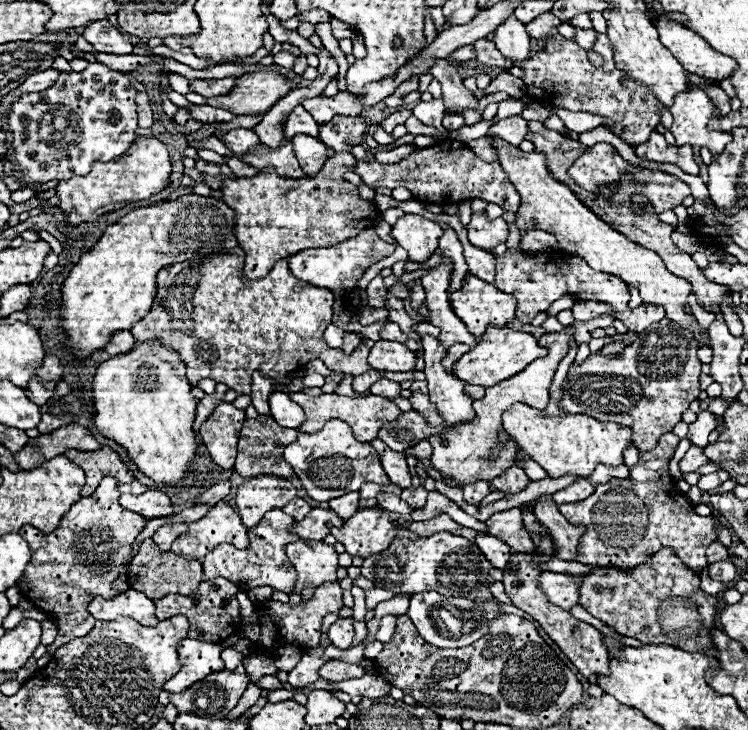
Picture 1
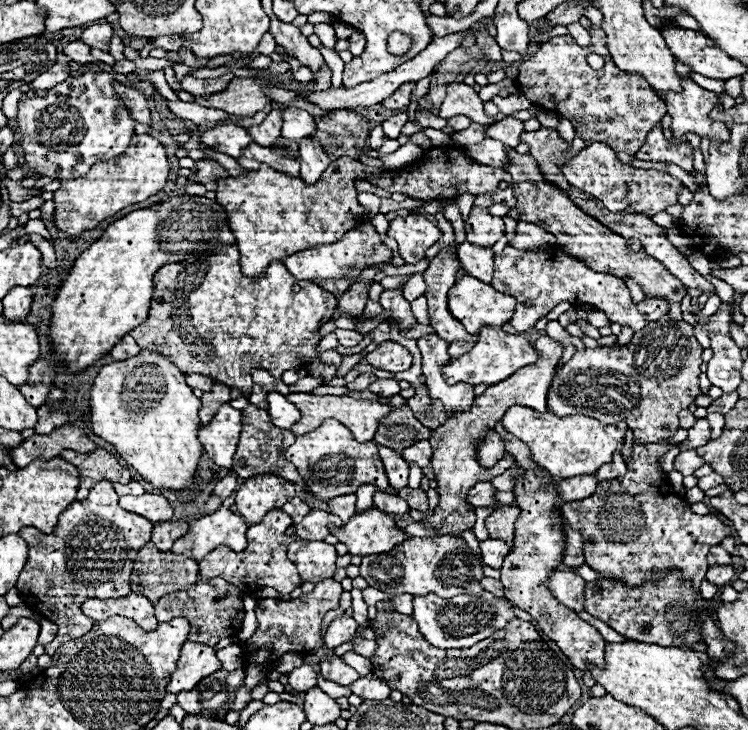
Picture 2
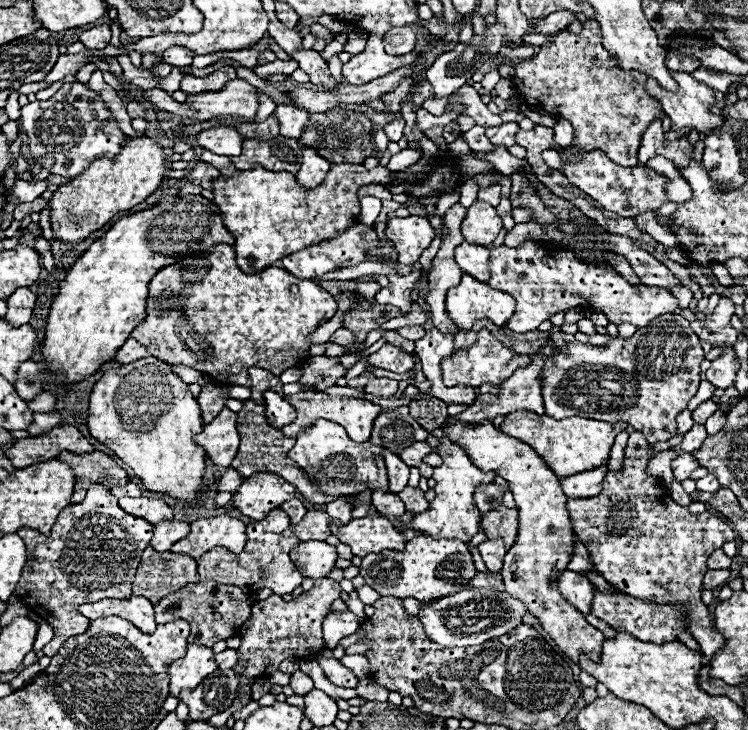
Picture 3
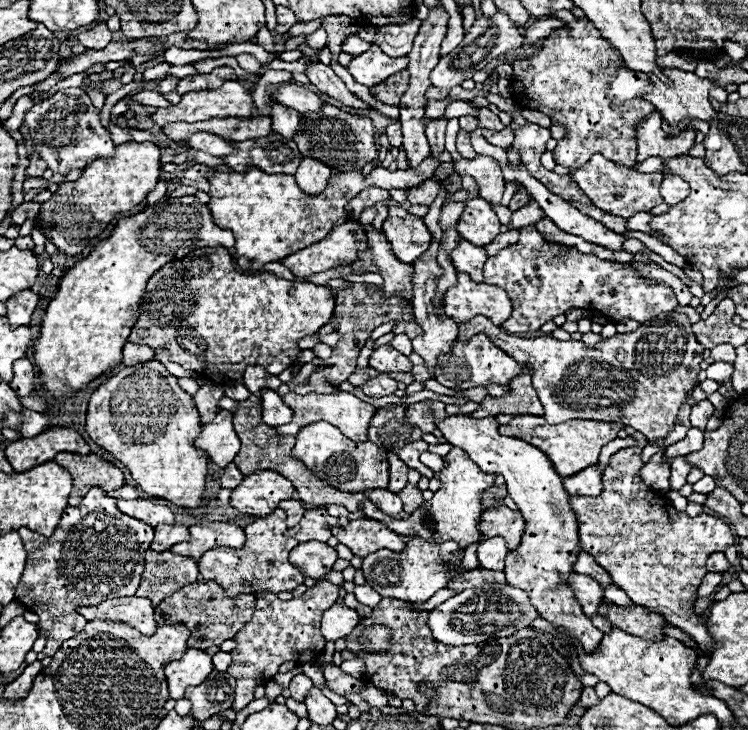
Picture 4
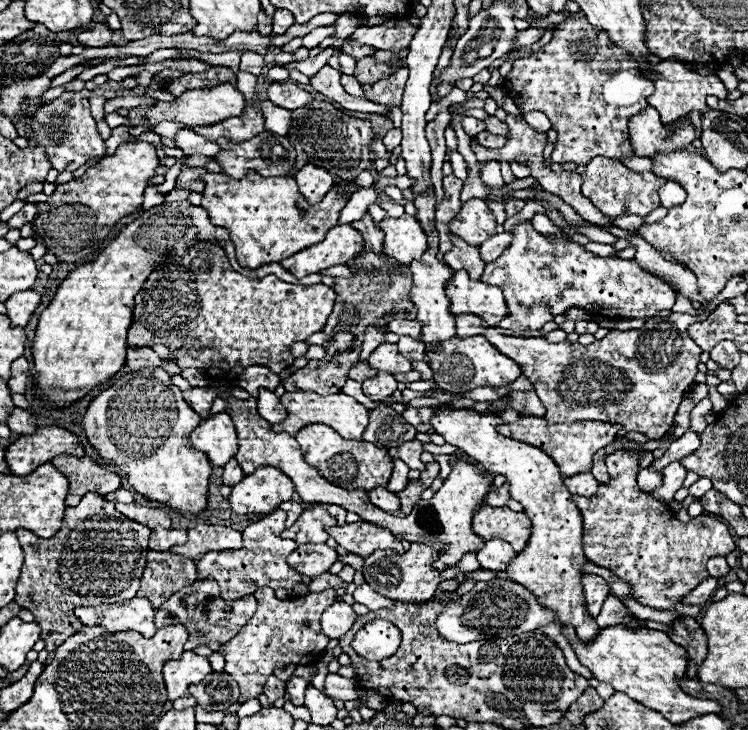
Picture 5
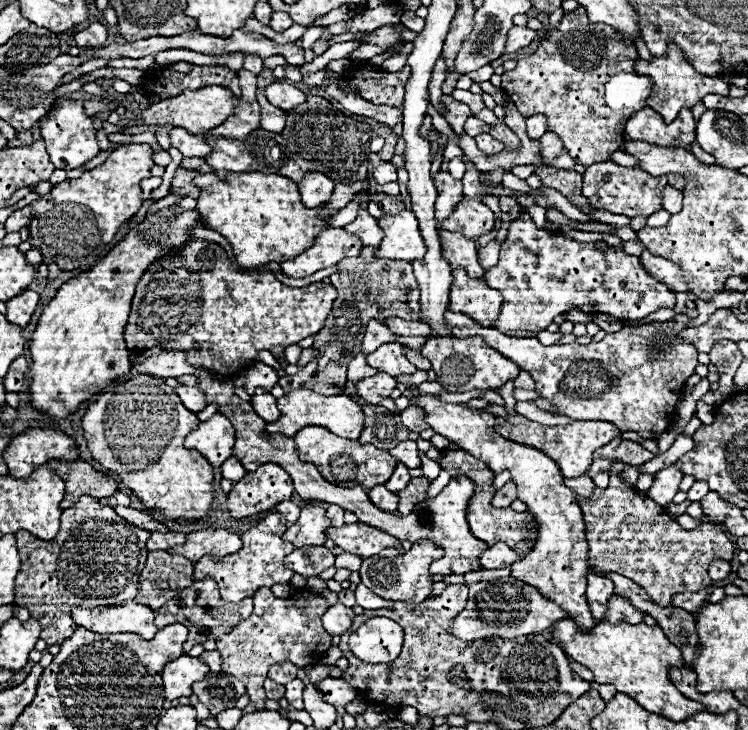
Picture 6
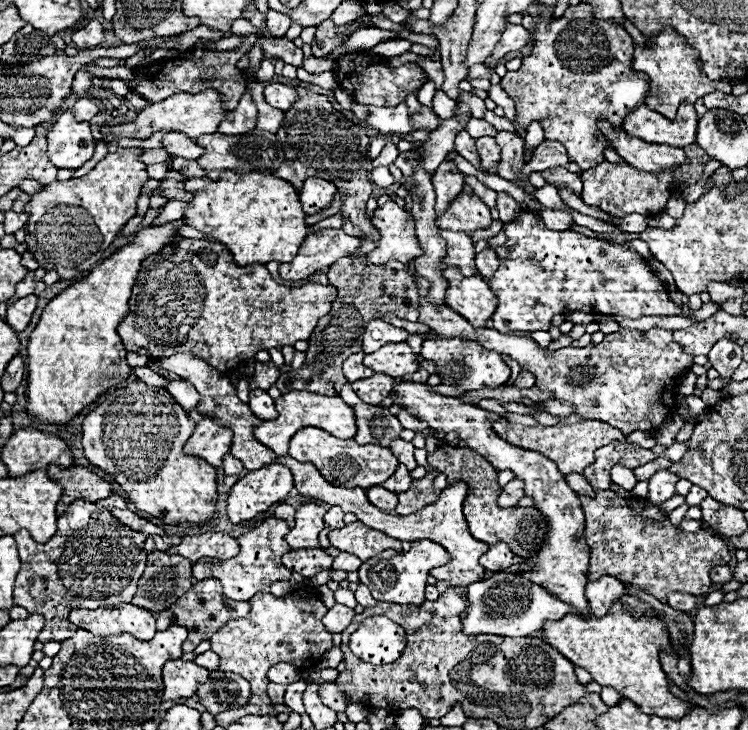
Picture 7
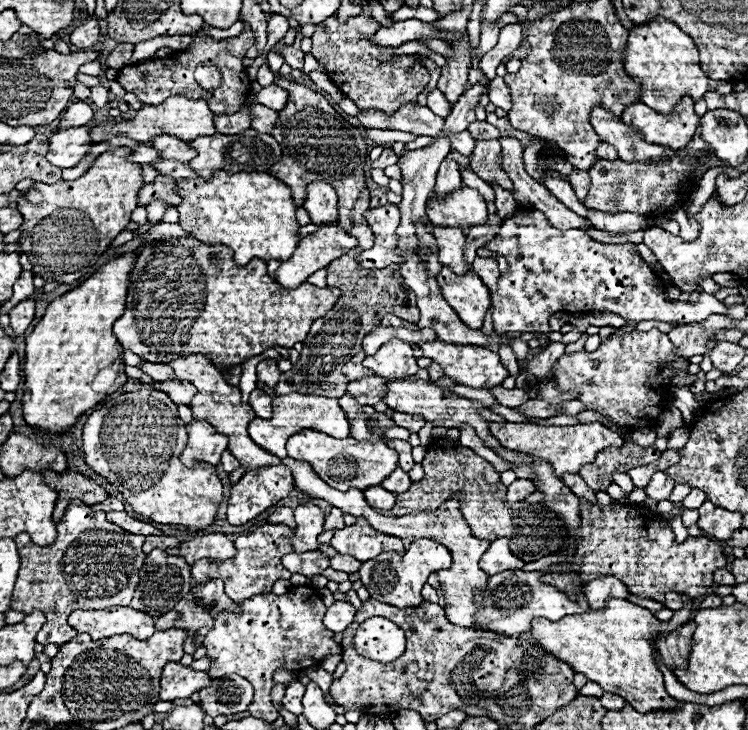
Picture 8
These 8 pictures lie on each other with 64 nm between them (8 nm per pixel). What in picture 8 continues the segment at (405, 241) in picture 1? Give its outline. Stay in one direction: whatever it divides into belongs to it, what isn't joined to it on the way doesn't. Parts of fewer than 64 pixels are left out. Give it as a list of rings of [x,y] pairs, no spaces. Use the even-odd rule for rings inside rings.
[[[386,204],[372,208],[364,214],[368,226],[372,228],[376,240],[374,248],[356,256],[362,268],[386,268],[390,264],[402,264],[404,256],[396,256],[396,228],[400,224],[400,210],[396,204]]]

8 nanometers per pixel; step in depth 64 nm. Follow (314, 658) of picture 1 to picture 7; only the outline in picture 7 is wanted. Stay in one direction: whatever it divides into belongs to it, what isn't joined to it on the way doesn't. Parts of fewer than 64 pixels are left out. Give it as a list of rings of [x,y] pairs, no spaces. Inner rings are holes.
[[[298,680],[298,682],[292,682],[288,684],[286,688],[286,696],[284,696],[284,702],[286,706],[290,706],[294,712],[302,714],[304,712],[304,704],[302,704],[302,692],[306,690],[306,682],[304,680]]]

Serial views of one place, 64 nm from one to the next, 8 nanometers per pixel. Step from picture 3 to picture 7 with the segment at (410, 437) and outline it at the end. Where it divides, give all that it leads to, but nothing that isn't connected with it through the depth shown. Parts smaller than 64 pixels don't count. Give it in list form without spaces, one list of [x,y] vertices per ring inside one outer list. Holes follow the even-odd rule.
[[[350,384],[342,388],[340,396],[346,404],[354,404],[354,412],[358,412],[358,432],[354,436],[358,444],[378,444],[382,448],[390,448],[390,442],[400,438],[402,426],[388,408],[374,408],[372,404],[358,400]]]

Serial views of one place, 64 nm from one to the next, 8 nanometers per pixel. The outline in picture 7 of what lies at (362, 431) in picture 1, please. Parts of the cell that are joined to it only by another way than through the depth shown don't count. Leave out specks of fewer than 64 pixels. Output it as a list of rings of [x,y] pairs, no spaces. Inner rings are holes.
[[[292,390],[288,394],[282,394],[280,398],[276,398],[276,408],[278,408],[278,418],[264,420],[256,428],[256,436],[258,436],[258,440],[262,440],[262,444],[266,444],[268,448],[274,448],[274,452],[278,452],[278,454],[286,454],[290,438],[300,428],[306,428],[306,426],[322,428],[338,438],[352,438],[356,434],[354,408],[348,406],[340,396],[322,396],[316,392],[308,392],[308,390]]]

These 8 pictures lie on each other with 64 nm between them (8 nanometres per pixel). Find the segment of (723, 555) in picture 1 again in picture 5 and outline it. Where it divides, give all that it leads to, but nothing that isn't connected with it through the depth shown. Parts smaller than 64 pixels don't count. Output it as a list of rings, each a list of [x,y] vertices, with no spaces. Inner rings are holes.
[[[712,556],[710,560],[708,560],[708,564],[706,564],[706,568],[708,568],[708,572],[710,572],[710,576],[726,576],[728,572],[730,572],[730,566],[726,564],[726,558],[724,556]]]

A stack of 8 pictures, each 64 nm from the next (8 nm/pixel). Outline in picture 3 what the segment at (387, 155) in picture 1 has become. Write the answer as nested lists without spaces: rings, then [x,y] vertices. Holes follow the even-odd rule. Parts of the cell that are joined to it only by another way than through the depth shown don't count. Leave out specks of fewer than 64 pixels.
[[[404,148],[404,150],[400,150],[398,154],[390,158],[388,169],[391,171],[404,170],[404,168],[416,164],[420,158],[422,158],[422,156],[420,156],[420,152],[418,152],[416,148]]]

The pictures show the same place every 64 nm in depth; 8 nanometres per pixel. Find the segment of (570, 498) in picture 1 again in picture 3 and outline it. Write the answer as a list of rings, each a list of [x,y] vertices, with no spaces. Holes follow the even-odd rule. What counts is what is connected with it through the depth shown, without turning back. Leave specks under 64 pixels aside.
[[[606,466],[594,468],[590,472],[580,472],[578,476],[562,478],[562,490],[568,498],[592,498],[602,490],[602,480],[606,474]]]

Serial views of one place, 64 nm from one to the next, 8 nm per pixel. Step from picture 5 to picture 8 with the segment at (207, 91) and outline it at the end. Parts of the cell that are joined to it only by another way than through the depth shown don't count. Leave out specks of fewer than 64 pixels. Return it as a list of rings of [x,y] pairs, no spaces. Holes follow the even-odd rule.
[[[170,96],[166,102],[158,104],[158,106],[144,106],[138,110],[134,120],[128,122],[120,122],[120,124],[98,124],[90,128],[90,138],[92,142],[106,142],[114,136],[126,136],[138,142],[148,142],[158,134],[172,134],[178,136],[182,140],[194,140],[198,136],[210,136],[210,132],[216,132],[214,128],[214,112],[208,108],[208,102],[204,98],[186,98],[186,96]]]

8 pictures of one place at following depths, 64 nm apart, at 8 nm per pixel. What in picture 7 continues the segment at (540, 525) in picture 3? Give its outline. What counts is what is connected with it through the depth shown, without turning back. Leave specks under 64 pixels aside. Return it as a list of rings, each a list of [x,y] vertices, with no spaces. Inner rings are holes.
[[[400,382],[394,386],[394,394],[396,394],[394,402],[400,402],[414,416],[418,416],[420,420],[426,420],[432,430],[444,432],[444,434],[450,434],[450,432],[458,434],[458,438],[464,440],[470,450],[474,450],[484,460],[488,460],[496,470],[508,468],[514,472],[516,478],[524,482],[524,496],[530,496],[534,500],[534,508],[546,518],[548,532],[538,554],[530,558],[534,562],[534,570],[518,572],[518,576],[524,576],[526,580],[554,594],[558,600],[564,600],[566,604],[574,606],[576,614],[590,616],[590,610],[586,610],[588,602],[584,598],[584,586],[588,582],[586,578],[588,576],[588,544],[584,540],[584,512],[582,512],[578,494],[566,484],[564,476],[558,472],[558,466],[534,450],[512,446],[510,442],[496,436],[492,430],[492,422],[496,422],[500,416],[494,412],[482,410],[474,404],[466,404],[458,398],[440,396],[438,392],[428,390],[426,384]]]

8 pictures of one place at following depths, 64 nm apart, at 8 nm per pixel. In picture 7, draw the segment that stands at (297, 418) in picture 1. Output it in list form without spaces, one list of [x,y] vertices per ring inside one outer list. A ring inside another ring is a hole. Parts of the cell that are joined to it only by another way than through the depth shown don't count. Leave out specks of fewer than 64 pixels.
[[[252,390],[248,404],[260,420],[274,420],[278,416],[274,408],[274,398],[270,398],[266,390]]]

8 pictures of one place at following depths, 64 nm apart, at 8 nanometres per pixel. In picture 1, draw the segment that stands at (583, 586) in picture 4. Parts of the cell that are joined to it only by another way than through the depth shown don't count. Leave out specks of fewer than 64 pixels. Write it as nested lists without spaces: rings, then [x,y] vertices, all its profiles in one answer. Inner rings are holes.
[[[542,572],[538,578],[538,586],[544,590],[546,598],[556,604],[558,608],[570,610],[574,604],[578,604],[578,584],[568,574],[558,572]]]

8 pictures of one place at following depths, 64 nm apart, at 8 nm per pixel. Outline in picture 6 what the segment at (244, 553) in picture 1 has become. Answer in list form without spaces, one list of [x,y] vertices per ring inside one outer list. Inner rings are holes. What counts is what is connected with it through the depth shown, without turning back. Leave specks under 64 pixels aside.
[[[272,512],[268,514],[262,522],[258,522],[256,526],[252,526],[250,530],[246,530],[242,534],[242,550],[222,556],[216,560],[216,556],[202,556],[196,566],[194,566],[194,576],[196,580],[204,580],[206,576],[212,576],[218,586],[220,586],[220,594],[222,600],[228,602],[240,602],[244,598],[254,596],[254,592],[258,588],[272,588],[274,584],[290,584],[294,572],[290,572],[284,566],[284,558],[286,554],[290,554],[294,550],[294,546],[286,540],[282,540],[282,532],[286,532],[286,518],[280,512]]]

